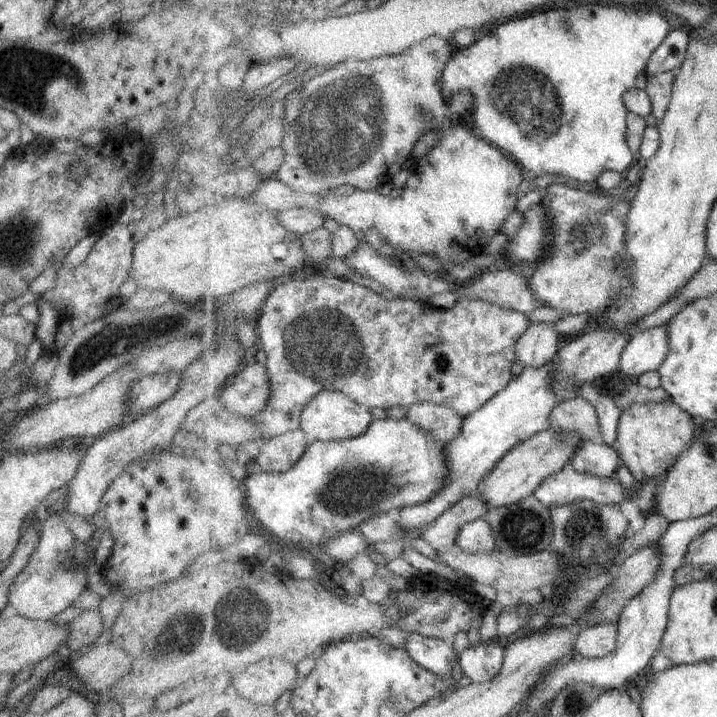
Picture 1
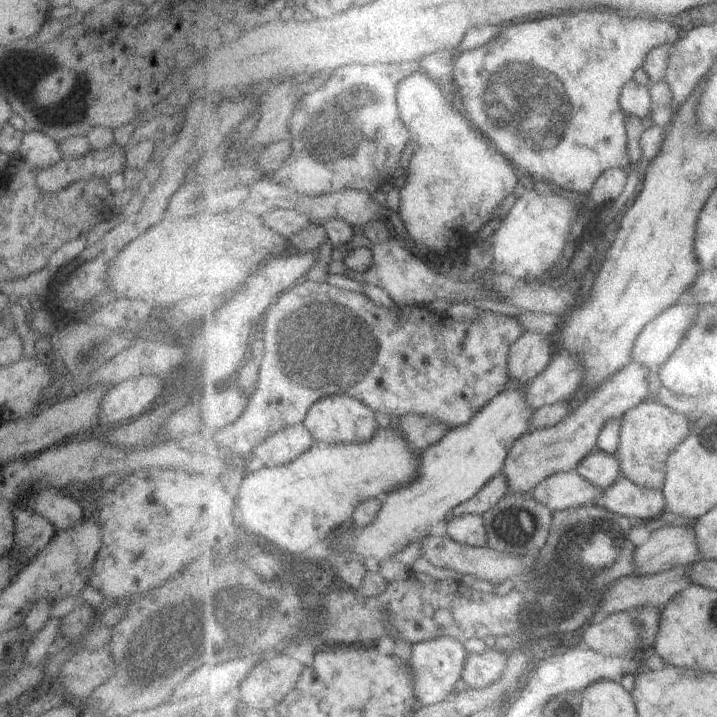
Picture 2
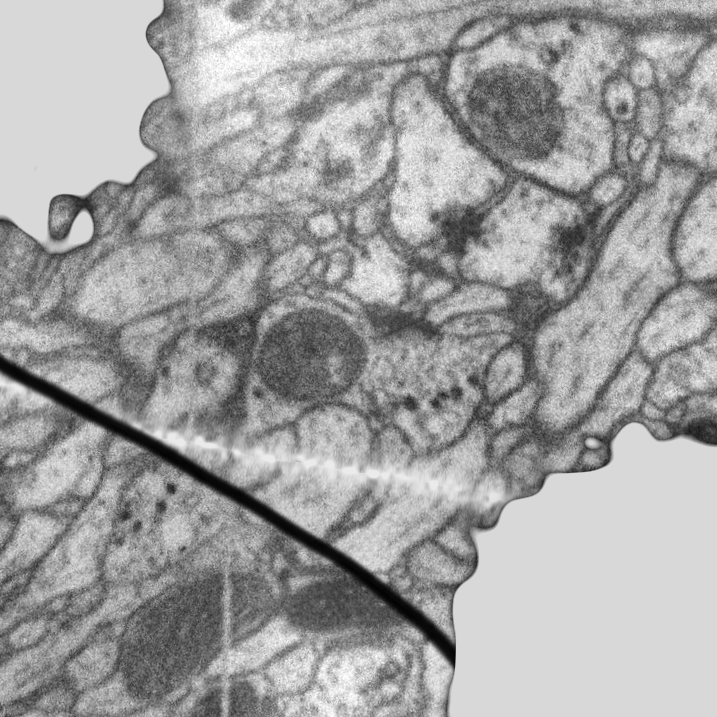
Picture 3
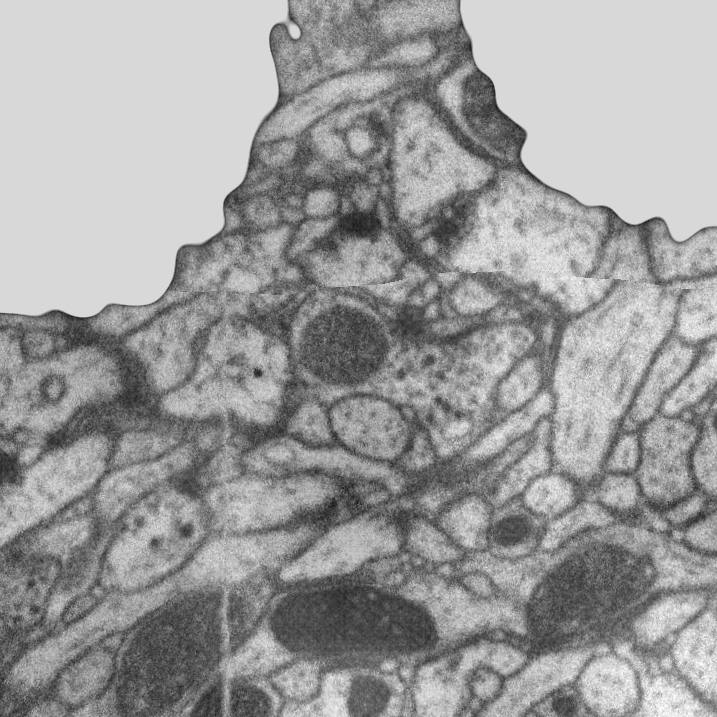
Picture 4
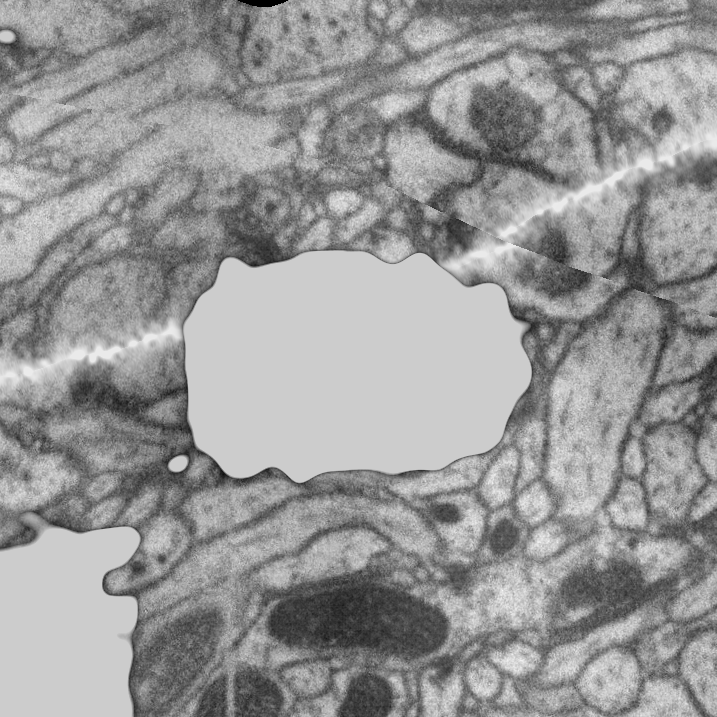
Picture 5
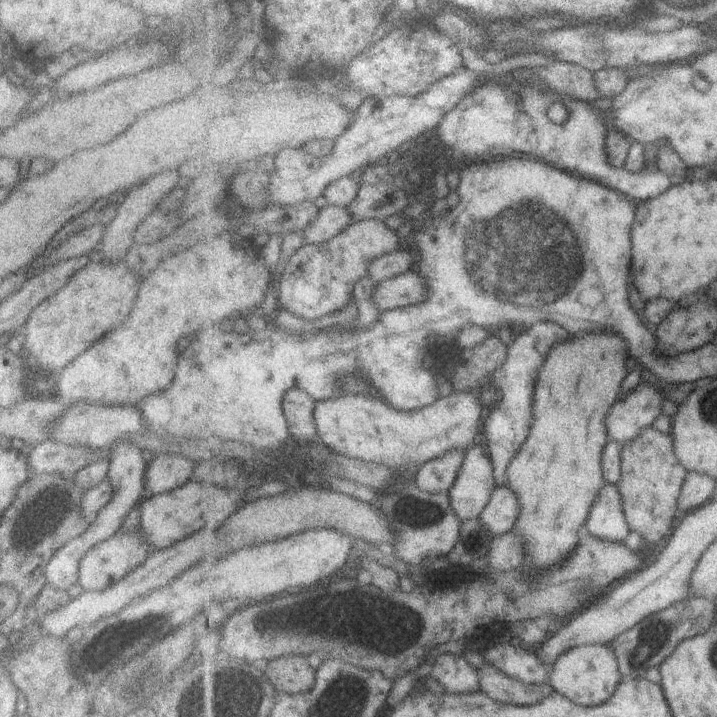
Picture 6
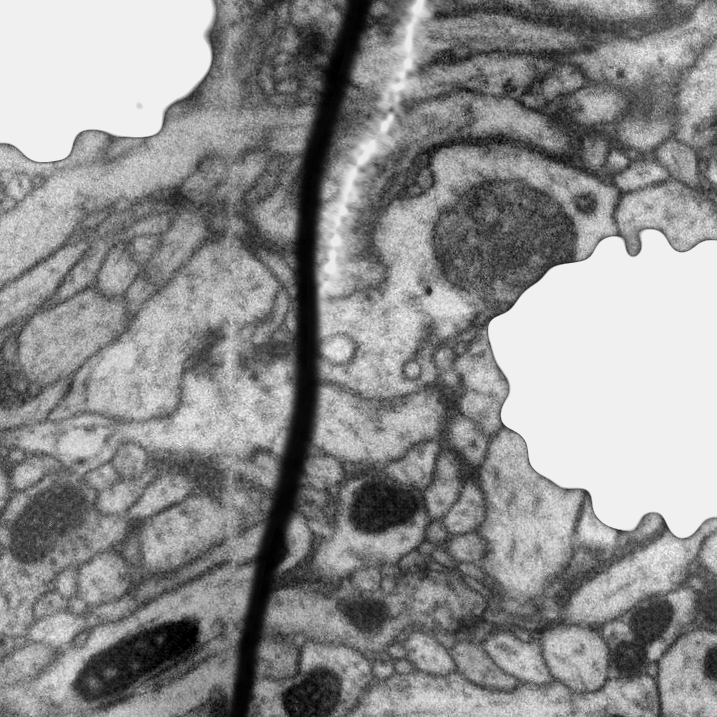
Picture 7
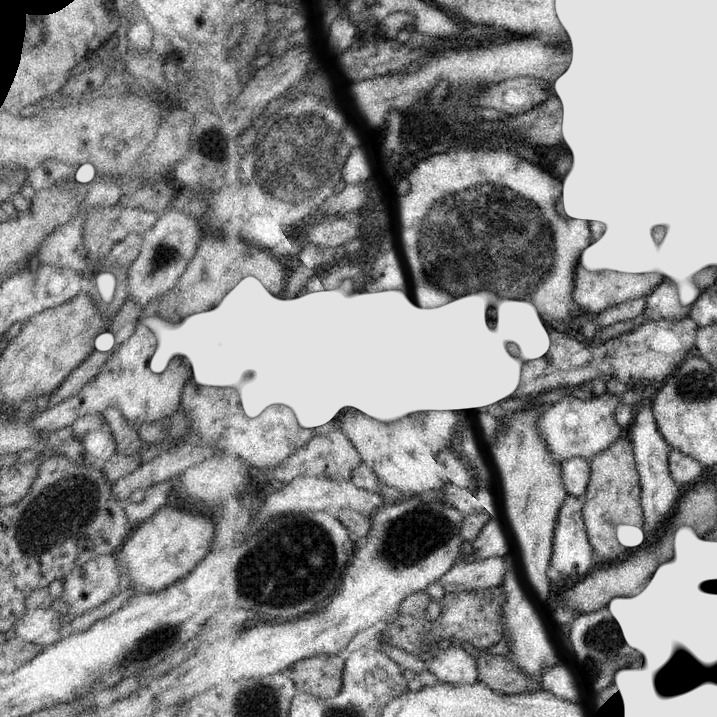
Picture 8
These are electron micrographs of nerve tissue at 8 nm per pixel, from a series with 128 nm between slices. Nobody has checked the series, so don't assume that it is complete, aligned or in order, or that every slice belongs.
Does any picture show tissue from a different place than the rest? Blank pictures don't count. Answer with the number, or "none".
none

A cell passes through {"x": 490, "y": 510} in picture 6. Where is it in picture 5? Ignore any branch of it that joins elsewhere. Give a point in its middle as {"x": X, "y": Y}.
{"x": 536, "y": 505}

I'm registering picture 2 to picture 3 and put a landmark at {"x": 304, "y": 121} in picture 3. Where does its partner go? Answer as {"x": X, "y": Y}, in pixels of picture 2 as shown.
{"x": 316, "y": 116}

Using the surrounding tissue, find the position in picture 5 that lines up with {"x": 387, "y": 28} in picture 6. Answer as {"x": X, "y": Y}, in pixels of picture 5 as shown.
{"x": 366, "y": 27}

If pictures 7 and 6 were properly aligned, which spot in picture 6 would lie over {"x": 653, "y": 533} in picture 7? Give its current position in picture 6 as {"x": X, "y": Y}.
{"x": 660, "y": 543}

